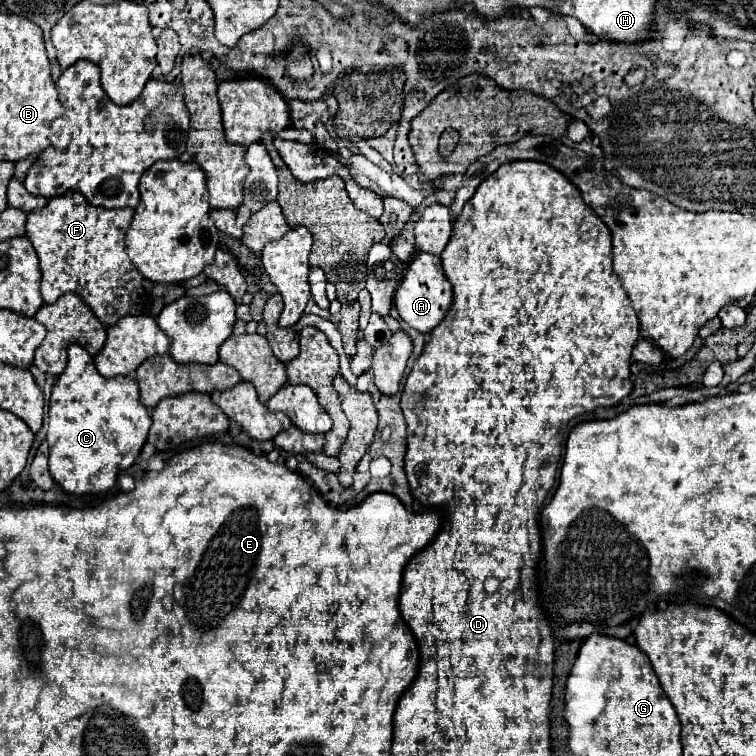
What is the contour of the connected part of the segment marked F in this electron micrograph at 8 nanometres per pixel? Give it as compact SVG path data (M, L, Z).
M79 192L55 196L45 208L29 212L25 228L39 256L43 272L41 296L45 304L53 304L67 292L77 294L105 326L115 324L127 314L139 312L145 296L143 276L135 270L125 252L125 232L131 218L133 208L97 208Z

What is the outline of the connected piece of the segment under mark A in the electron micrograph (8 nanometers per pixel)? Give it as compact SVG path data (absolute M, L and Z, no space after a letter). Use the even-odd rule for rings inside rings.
M423 252L415 254L401 286L395 292L395 306L399 310L401 320L405 320L417 332L423 332L423 334L431 332L443 320L447 308L451 306L451 300L453 300L453 288L443 272L441 258L433 254L423 254Z

